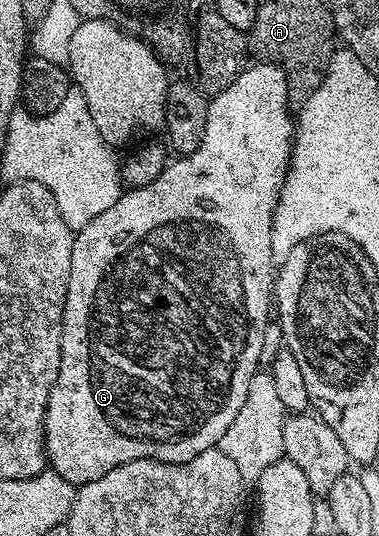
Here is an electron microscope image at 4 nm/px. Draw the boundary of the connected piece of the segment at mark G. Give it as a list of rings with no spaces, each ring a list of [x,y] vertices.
[[[256,62],[256,63],[260,63],[260,64],[256,64],[256,65],[254,65],[254,64],[255,64],[255,63],[253,63],[253,64],[252,64],[252,65],[251,65],[251,66],[248,66],[248,67],[245,67],[245,70],[244,70],[244,72],[243,72],[243,73],[242,73],[242,74],[238,74],[238,78],[234,78],[234,82],[230,82],[230,86],[226,86],[226,90],[222,90],[222,91],[221,91],[221,92],[219,92],[219,94],[218,94],[218,95],[217,95],[217,96],[214,96],[214,97],[211,97],[211,99],[209,99],[209,102],[208,102],[208,113],[207,113],[207,114],[206,114],[206,130],[205,130],[205,131],[204,131],[204,133],[203,133],[203,134],[202,134],[202,142],[201,142],[201,143],[200,143],[200,145],[199,145],[199,146],[198,146],[198,147],[196,147],[196,148],[195,148],[195,150],[194,150],[194,151],[193,151],[193,152],[189,152],[189,153],[187,153],[187,154],[184,154],[184,155],[181,155],[181,156],[180,156],[180,157],[179,157],[179,158],[176,158],[176,161],[174,161],[174,162],[173,162],[173,164],[172,164],[172,161],[171,161],[171,162],[168,162],[168,163],[165,163],[165,165],[164,165],[164,169],[163,169],[163,170],[162,170],[162,174],[161,174],[161,175],[160,175],[160,177],[158,177],[158,178],[157,178],[157,179],[156,179],[156,180],[155,180],[155,181],[154,181],[154,182],[150,182],[150,183],[149,183],[149,184],[147,184],[147,185],[146,185],[146,186],[142,186],[142,187],[141,187],[141,188],[134,188],[134,187],[129,187],[129,188],[128,188],[128,189],[127,189],[127,191],[125,191],[125,192],[124,192],[124,193],[123,193],[123,194],[122,194],[122,195],[121,195],[121,196],[120,196],[120,197],[119,197],[119,198],[118,198],[118,202],[114,202],[114,203],[113,203],[113,204],[112,204],[112,205],[111,205],[111,206],[110,206],[110,210],[102,210],[102,214],[98,214],[98,218],[94,218],[94,219],[93,219],[93,220],[92,220],[92,221],[91,221],[91,222],[89,222],[89,223],[88,223],[88,225],[86,225],[86,227],[84,227],[84,228],[81,228],[81,229],[79,229],[79,231],[77,231],[77,232],[76,232],[76,233],[75,233],[75,236],[74,236],[74,239],[73,239],[73,242],[72,242],[72,253],[71,253],[71,254],[70,254],[70,282],[69,282],[69,283],[68,283],[68,289],[67,289],[67,290],[66,290],[66,306],[65,306],[65,307],[64,307],[64,321],[63,321],[63,322],[62,322],[62,358],[61,358],[61,359],[60,359],[60,365],[59,365],[59,366],[58,366],[58,374],[57,374],[57,375],[56,375],[56,381],[55,381],[55,382],[54,382],[54,386],[53,386],[53,387],[52,387],[52,389],[51,389],[51,390],[50,390],[50,398],[49,398],[49,399],[48,399],[48,405],[47,405],[47,406],[46,406],[46,418],[45,418],[45,419],[44,419],[44,454],[45,454],[45,457],[46,457],[46,460],[47,460],[47,463],[48,463],[48,464],[49,464],[49,465],[50,465],[50,468],[51,468],[51,471],[53,471],[53,472],[56,472],[56,473],[57,473],[57,474],[58,474],[58,475],[60,475],[60,476],[61,476],[61,477],[62,477],[62,478],[66,478],[66,482],[70,482],[70,483],[71,483],[71,484],[74,484],[74,485],[77,485],[77,486],[79,486],[79,485],[81,485],[81,484],[89,484],[89,483],[90,483],[90,482],[94,482],[94,478],[102,478],[102,474],[110,474],[110,470],[114,470],[114,469],[115,469],[115,468],[117,468],[117,467],[118,467],[118,466],[122,466],[122,465],[123,465],[123,464],[125,464],[125,463],[126,463],[126,462],[134,462],[134,461],[135,461],[135,460],[161,460],[161,461],[162,461],[162,462],[166,462],[166,463],[167,463],[167,464],[181,464],[181,463],[182,463],[182,462],[190,462],[190,458],[198,458],[198,454],[202,454],[202,450],[210,450],[210,449],[211,449],[211,448],[214,448],[214,447],[217,447],[217,445],[219,445],[219,442],[220,442],[220,439],[221,439],[221,438],[222,438],[222,434],[226,434],[226,430],[230,430],[230,422],[234,422],[234,417],[235,417],[235,416],[236,416],[236,415],[237,415],[237,414],[238,414],[238,410],[242,410],[242,402],[246,402],[246,390],[250,390],[250,378],[251,378],[251,377],[252,377],[252,375],[253,375],[253,374],[255,374],[255,373],[256,373],[256,371],[258,371],[258,369],[259,369],[259,368],[260,368],[260,367],[261,367],[261,364],[260,364],[260,355],[262,355],[262,354],[263,354],[263,352],[264,352],[264,331],[266,331],[266,330],[267,330],[267,328],[268,328],[268,316],[269,316],[269,320],[270,320],[270,305],[271,305],[271,304],[272,304],[272,303],[273,303],[273,300],[274,300],[274,285],[275,285],[275,283],[276,283],[276,273],[277,273],[277,271],[278,271],[278,268],[277,268],[277,265],[276,265],[276,264],[275,264],[275,263],[274,263],[274,261],[273,261],[273,259],[272,259],[272,247],[271,247],[271,246],[270,246],[270,234],[271,234],[271,233],[272,233],[272,223],[273,223],[273,222],[274,222],[274,210],[275,210],[275,209],[276,209],[276,207],[277,207],[277,206],[278,206],[278,202],[279,202],[279,201],[280,201],[280,191],[281,191],[281,190],[282,190],[282,186],[283,186],[283,185],[284,185],[284,179],[285,179],[285,178],[286,178],[286,174],[287,174],[287,173],[288,173],[288,164],[289,164],[289,163],[290,163],[290,162],[291,162],[291,160],[292,160],[292,141],[293,141],[293,139],[294,139],[294,116],[293,116],[293,113],[291,113],[291,114],[290,114],[290,113],[288,113],[288,80],[287,80],[287,78],[286,78],[286,77],[284,77],[284,75],[286,75],[286,72],[285,72],[285,69],[284,69],[284,68],[283,68],[283,67],[281,67],[281,65],[279,65],[279,64],[273,64],[273,63],[271,63],[271,62]]]

